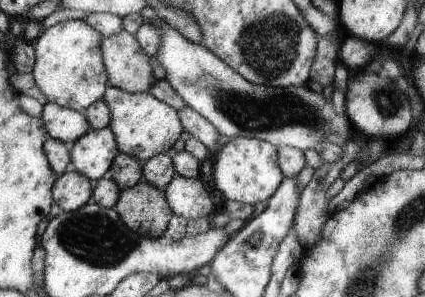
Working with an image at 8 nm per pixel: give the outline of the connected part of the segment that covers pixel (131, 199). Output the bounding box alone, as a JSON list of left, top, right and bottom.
[115,181,174,238]

